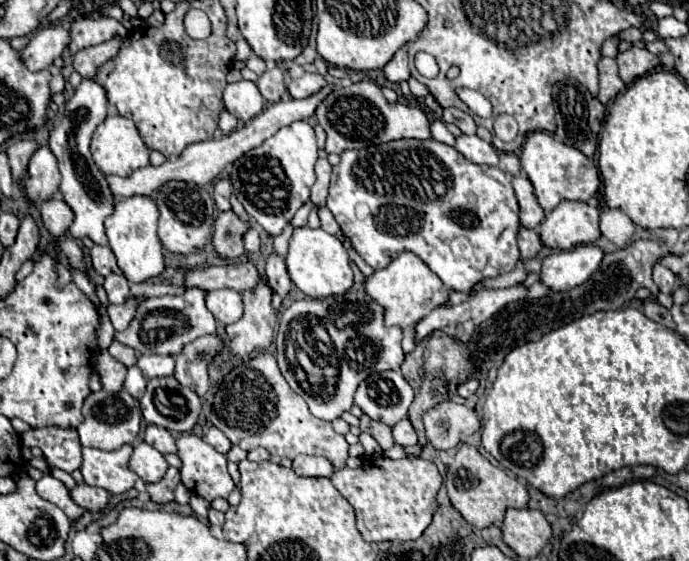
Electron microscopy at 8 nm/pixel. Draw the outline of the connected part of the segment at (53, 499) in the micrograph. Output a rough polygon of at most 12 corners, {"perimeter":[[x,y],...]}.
{"perimeter":[[52,475],[36,481],[42,499],[56,503],[76,521],[84,513],[72,501],[64,483]]}

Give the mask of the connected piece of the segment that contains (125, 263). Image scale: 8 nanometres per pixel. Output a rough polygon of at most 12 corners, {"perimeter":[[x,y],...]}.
{"perimeter":[[116,201],[104,223],[120,273],[144,283],[164,271],[156,203]]}

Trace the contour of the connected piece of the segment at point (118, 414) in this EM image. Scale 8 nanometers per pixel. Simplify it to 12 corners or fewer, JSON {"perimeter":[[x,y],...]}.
{"perimeter":[[124,389],[90,393],[76,427],[82,447],[134,443],[142,417]]}

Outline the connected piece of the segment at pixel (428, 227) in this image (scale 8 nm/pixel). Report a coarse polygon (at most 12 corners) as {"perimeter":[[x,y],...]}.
{"perimeter":[[436,139],[344,151],[328,207],[372,267],[514,269],[506,173]]}

